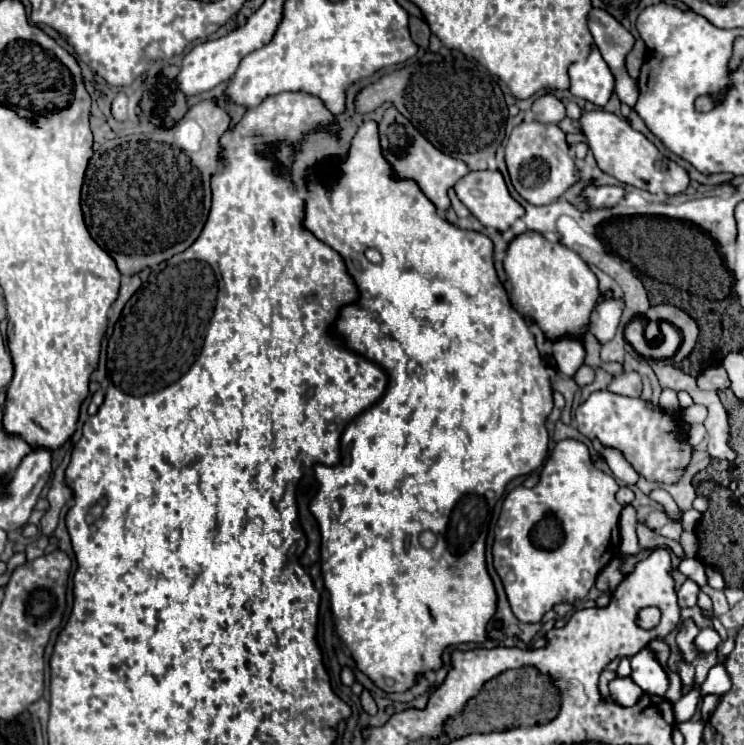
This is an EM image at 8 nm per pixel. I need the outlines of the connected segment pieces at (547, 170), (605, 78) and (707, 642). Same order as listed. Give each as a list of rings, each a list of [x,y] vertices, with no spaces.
[[[524,121],[512,131],[506,145],[506,167],[514,189],[532,205],[548,205],[556,201],[578,181],[578,169],[564,131],[558,125],[544,125],[538,121]]]
[[[592,47],[584,63],[574,63],[568,69],[570,93],[598,107],[604,107],[614,91],[614,75],[610,73],[600,51]]]
[[[706,627],[706,629],[700,629],[698,637],[696,637],[696,647],[700,649],[700,653],[710,653],[714,649],[718,649],[722,643],[720,635],[716,633],[714,627]]]

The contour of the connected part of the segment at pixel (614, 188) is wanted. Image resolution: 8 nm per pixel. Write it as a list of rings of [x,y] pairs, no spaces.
[[[588,183],[582,189],[582,197],[586,199],[590,209],[604,209],[614,207],[620,199],[626,197],[626,189],[620,185],[594,185]]]

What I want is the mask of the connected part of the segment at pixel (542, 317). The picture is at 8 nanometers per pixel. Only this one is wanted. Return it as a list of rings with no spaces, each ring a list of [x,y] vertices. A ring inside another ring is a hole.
[[[540,233],[518,235],[504,259],[504,271],[512,283],[512,307],[528,313],[542,329],[546,339],[558,341],[560,337],[582,337],[588,331],[590,313],[600,297],[598,279],[578,253],[560,243],[546,241]]]

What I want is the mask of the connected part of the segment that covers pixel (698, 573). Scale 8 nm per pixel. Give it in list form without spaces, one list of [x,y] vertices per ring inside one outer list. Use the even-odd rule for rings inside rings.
[[[684,559],[678,565],[678,571],[684,573],[688,579],[692,579],[694,583],[698,583],[698,587],[704,587],[708,583],[706,577],[706,567],[698,561],[698,559]]]

